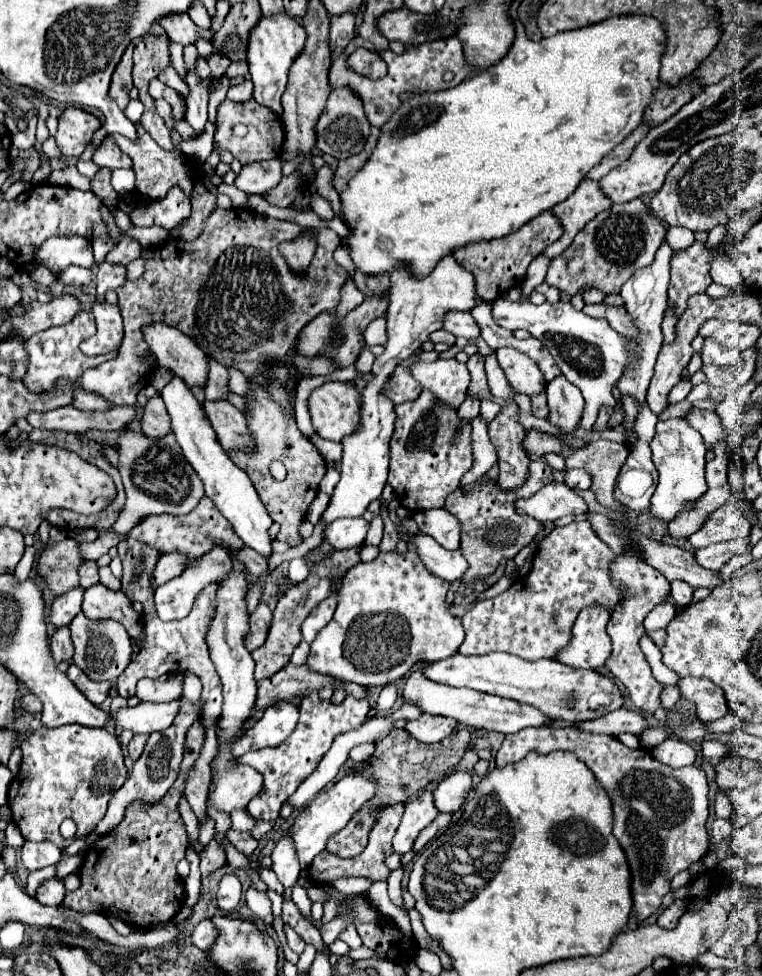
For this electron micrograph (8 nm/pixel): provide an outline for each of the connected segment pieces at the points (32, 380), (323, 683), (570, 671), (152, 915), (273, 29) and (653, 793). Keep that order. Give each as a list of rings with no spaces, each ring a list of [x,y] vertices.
[[[80,311],[80,315],[76,315],[76,319],[72,319],[72,323],[68,323],[68,325],[50,327],[40,333],[34,333],[26,341],[30,363],[28,363],[28,375],[24,377],[24,385],[28,387],[28,391],[32,391],[32,393],[52,391],[56,387],[58,379],[66,379],[70,385],[76,385],[78,377],[86,369],[98,367],[100,363],[114,359],[118,353],[108,353],[108,355],[98,355],[98,357],[88,357],[82,353],[80,343],[94,333],[96,333],[96,323],[94,323],[90,311]]]
[[[288,663],[280,673],[258,681],[258,701],[256,709],[266,709],[272,705],[276,699],[294,699],[294,697],[308,697],[310,693],[318,693],[322,687],[332,687],[332,689],[344,689],[346,695],[352,695],[356,699],[366,699],[368,689],[356,683],[346,683],[338,679],[330,679],[324,675],[316,675],[314,671],[308,671],[306,665],[296,667]]]
[[[456,653],[444,661],[428,665],[424,669],[424,675],[436,683],[452,687],[470,687],[482,693],[508,697],[518,703],[528,703],[544,711],[546,717],[568,723],[596,719],[622,707],[622,693],[610,677],[594,669],[574,669],[556,659],[524,661],[508,653],[488,653],[478,657],[466,657]]]
[[[196,721],[186,733],[184,757],[174,785],[156,803],[144,803],[136,799],[128,805],[122,823],[110,833],[102,835],[86,851],[84,865],[80,869],[82,887],[74,893],[66,893],[64,905],[82,913],[90,911],[112,913],[140,929],[148,929],[148,925],[166,923],[176,915],[176,911],[184,905],[186,897],[184,883],[176,871],[176,865],[184,857],[188,847],[184,821],[178,813],[178,799],[184,793],[186,773],[192,767],[194,759],[198,757],[202,741],[204,741],[204,727],[202,721]]]
[[[274,15],[268,19],[260,19],[260,23],[252,29],[250,43],[248,43],[248,71],[252,75],[254,83],[254,99],[274,111],[276,115],[282,115],[282,93],[286,89],[288,69],[294,63],[294,59],[304,51],[306,43],[306,31],[300,27],[292,17],[288,15]]]
[[[528,727],[518,733],[506,735],[500,751],[496,753],[496,767],[504,767],[508,763],[516,763],[524,759],[528,753],[536,751],[540,755],[548,755],[552,751],[570,751],[574,753],[580,761],[588,765],[588,769],[594,771],[598,783],[602,789],[610,795],[612,799],[612,809],[614,809],[614,833],[616,839],[622,843],[628,863],[632,869],[632,899],[634,899],[634,911],[640,921],[656,913],[662,905],[662,897],[670,891],[670,881],[676,873],[688,869],[694,861],[706,855],[708,851],[708,785],[706,785],[706,775],[702,769],[696,769],[694,765],[682,767],[682,769],[672,769],[658,759],[650,755],[648,749],[638,747],[630,749],[622,741],[618,741],[612,735],[594,735],[594,733],[584,733],[576,729],[552,729],[552,727]]]

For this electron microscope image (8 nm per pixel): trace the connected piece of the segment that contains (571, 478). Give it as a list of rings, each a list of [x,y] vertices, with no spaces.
[[[568,469],[566,471],[566,479],[564,483],[570,487],[570,489],[588,489],[592,479],[586,471],[580,471],[580,469]]]

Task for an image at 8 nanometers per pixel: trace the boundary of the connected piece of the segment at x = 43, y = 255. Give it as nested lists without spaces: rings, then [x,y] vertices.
[[[70,235],[64,239],[48,239],[48,243],[40,247],[38,263],[54,271],[64,271],[70,265],[92,269],[94,267],[92,243],[88,243],[88,239],[78,235]]]

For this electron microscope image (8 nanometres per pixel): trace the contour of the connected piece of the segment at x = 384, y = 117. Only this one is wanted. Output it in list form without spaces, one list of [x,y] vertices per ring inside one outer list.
[[[456,35],[448,37],[448,39],[436,39],[436,41],[430,41],[430,43],[408,47],[402,55],[396,55],[390,49],[388,51],[380,51],[380,57],[388,65],[388,75],[384,79],[378,79],[378,81],[372,81],[372,79],[356,73],[356,71],[352,71],[348,67],[348,57],[358,47],[374,51],[374,45],[370,41],[364,41],[362,37],[354,37],[348,43],[346,51],[332,63],[332,67],[330,67],[330,85],[334,89],[342,87],[342,85],[352,87],[364,101],[364,109],[366,109],[368,121],[372,125],[376,125],[376,127],[382,127],[392,117],[392,113],[396,113],[400,109],[400,105],[402,105],[400,95],[402,93],[424,95],[424,93],[436,93],[436,91],[452,89],[452,87],[456,87],[458,83],[462,83],[470,75],[470,67],[464,63],[464,55],[462,55],[462,43],[460,43],[460,39]]]

